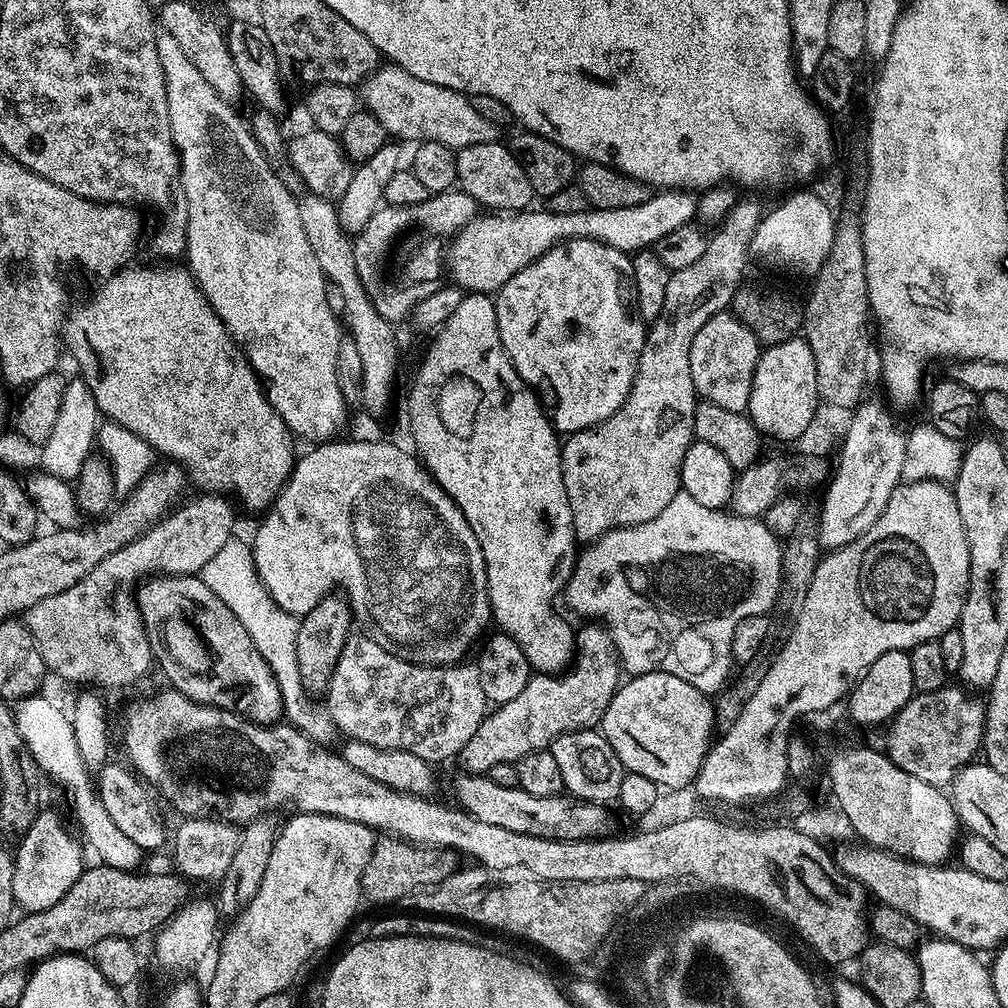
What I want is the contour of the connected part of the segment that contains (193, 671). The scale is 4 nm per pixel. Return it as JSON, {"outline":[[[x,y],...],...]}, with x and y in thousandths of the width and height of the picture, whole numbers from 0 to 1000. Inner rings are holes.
{"outline":[[[156,570],[147,573],[138,580],[134,588],[135,600],[139,602],[139,612],[151,642],[151,653],[154,662],[163,666],[170,682],[183,690],[187,690],[197,698],[207,698],[209,702],[233,703],[243,714],[263,720],[273,718],[279,713],[282,705],[279,694],[280,681],[272,673],[268,661],[264,661],[264,653],[256,649],[256,641],[248,637],[248,629],[244,629],[244,621],[232,613],[232,605],[224,601],[198,575],[197,570],[185,571]]]}

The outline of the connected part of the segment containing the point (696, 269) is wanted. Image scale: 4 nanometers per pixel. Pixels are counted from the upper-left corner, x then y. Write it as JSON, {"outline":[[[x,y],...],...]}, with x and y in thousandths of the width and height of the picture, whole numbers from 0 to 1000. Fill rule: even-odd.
{"outline":[[[735,197],[722,209],[716,225],[707,229],[710,231],[704,234],[700,248],[696,248],[696,256],[691,256],[687,263],[677,264],[677,268],[664,273],[661,297],[657,299],[653,315],[646,318],[642,326],[633,355],[631,374],[617,403],[595,421],[588,421],[576,429],[568,429],[559,438],[556,465],[572,537],[586,538],[608,528],[610,524],[624,524],[645,518],[653,514],[653,510],[657,510],[657,506],[661,506],[661,502],[665,502],[667,495],[677,487],[675,463],[677,454],[681,454],[681,446],[688,436],[688,415],[692,400],[688,375],[685,375],[685,343],[688,343],[688,331],[692,331],[692,327],[696,327],[696,323],[700,323],[708,312],[719,309],[734,287],[739,277],[738,261],[744,258],[742,241],[746,239],[750,223],[755,217],[753,204],[746,198]]]}

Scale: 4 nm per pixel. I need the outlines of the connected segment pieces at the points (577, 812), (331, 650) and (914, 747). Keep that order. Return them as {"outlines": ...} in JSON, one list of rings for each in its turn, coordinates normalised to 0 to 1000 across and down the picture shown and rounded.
{"outlines":[[[[456,768],[452,774],[452,790],[456,793],[454,798],[459,805],[478,815],[486,815],[486,819],[498,819],[498,823],[511,825],[527,825],[529,829],[543,833],[586,833],[592,827],[602,826],[607,817],[598,797],[572,793],[563,795],[551,790],[530,792],[530,788],[522,788],[522,784],[516,781],[494,780],[494,776],[482,768]]],[[[326,589],[315,597],[315,601],[312,601],[312,605],[297,612],[295,623],[294,653],[299,679],[308,691],[320,691],[324,688],[325,678],[331,669],[331,661],[339,649],[339,641],[350,626],[349,606],[342,594],[333,589]]],[[[944,682],[906,689],[891,709],[885,711],[879,741],[887,760],[932,783],[943,779],[948,767],[967,751],[964,750],[967,746],[969,749],[973,745],[976,737],[977,699],[963,694],[955,682]]]]}

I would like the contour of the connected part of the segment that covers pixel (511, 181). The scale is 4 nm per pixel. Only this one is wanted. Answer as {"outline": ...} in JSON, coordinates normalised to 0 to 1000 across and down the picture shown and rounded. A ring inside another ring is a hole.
{"outline":[[[499,142],[475,143],[462,145],[452,151],[452,178],[455,186],[466,192],[473,203],[484,208],[499,208],[511,212],[523,207],[530,191],[526,185],[526,177],[522,177],[522,169],[510,157],[510,153]]]}

